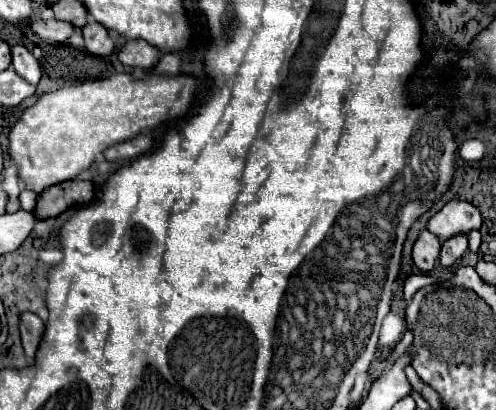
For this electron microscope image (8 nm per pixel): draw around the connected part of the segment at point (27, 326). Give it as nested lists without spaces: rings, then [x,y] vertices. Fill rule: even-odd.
[[[24,313],[20,315],[20,339],[26,357],[34,359],[38,343],[44,333],[44,321],[36,313]]]

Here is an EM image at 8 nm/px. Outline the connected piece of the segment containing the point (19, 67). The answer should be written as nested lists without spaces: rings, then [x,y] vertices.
[[[14,45],[12,47],[12,67],[16,69],[16,73],[22,79],[26,79],[32,85],[36,85],[42,77],[42,69],[40,69],[38,59],[24,45]]]

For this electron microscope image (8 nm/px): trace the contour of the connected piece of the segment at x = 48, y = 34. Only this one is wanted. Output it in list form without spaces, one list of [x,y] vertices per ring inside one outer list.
[[[34,15],[34,19],[30,21],[30,29],[34,31],[34,35],[38,35],[42,41],[48,43],[62,43],[70,37],[72,33],[72,25],[64,23],[64,21],[56,21],[56,19],[40,19],[38,15]]]

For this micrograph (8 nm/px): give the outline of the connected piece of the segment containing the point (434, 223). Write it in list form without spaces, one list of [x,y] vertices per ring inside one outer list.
[[[450,201],[428,221],[428,231],[432,231],[440,241],[446,241],[454,235],[466,235],[472,229],[480,229],[480,225],[480,211],[472,203]]]

